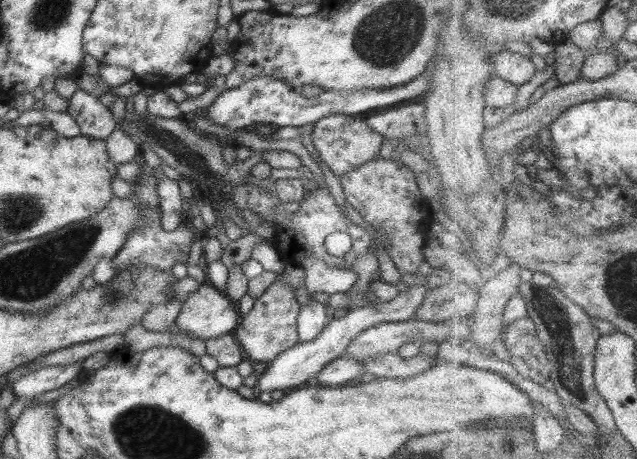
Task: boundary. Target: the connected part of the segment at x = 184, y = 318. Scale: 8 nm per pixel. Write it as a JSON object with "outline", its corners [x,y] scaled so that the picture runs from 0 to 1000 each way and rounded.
{"outline":[[[327,617],[316,619],[284,660],[275,712],[306,739],[334,739],[358,725],[375,706],[372,660],[347,647]]]}

